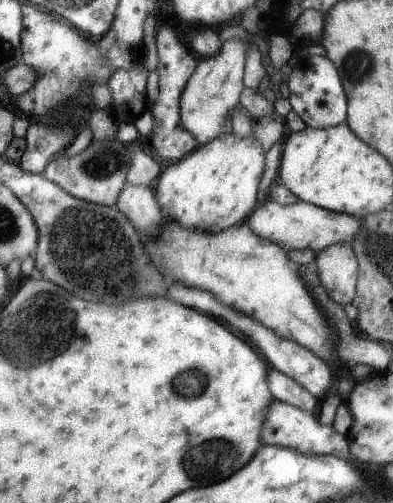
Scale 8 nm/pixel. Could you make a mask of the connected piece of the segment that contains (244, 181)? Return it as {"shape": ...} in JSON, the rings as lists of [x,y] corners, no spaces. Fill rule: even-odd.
{"shape":[[[232,133],[198,147],[179,162],[165,164],[155,194],[164,219],[213,234],[240,224],[257,207],[256,193],[264,171],[264,154],[261,143],[253,136],[239,138]]]}

